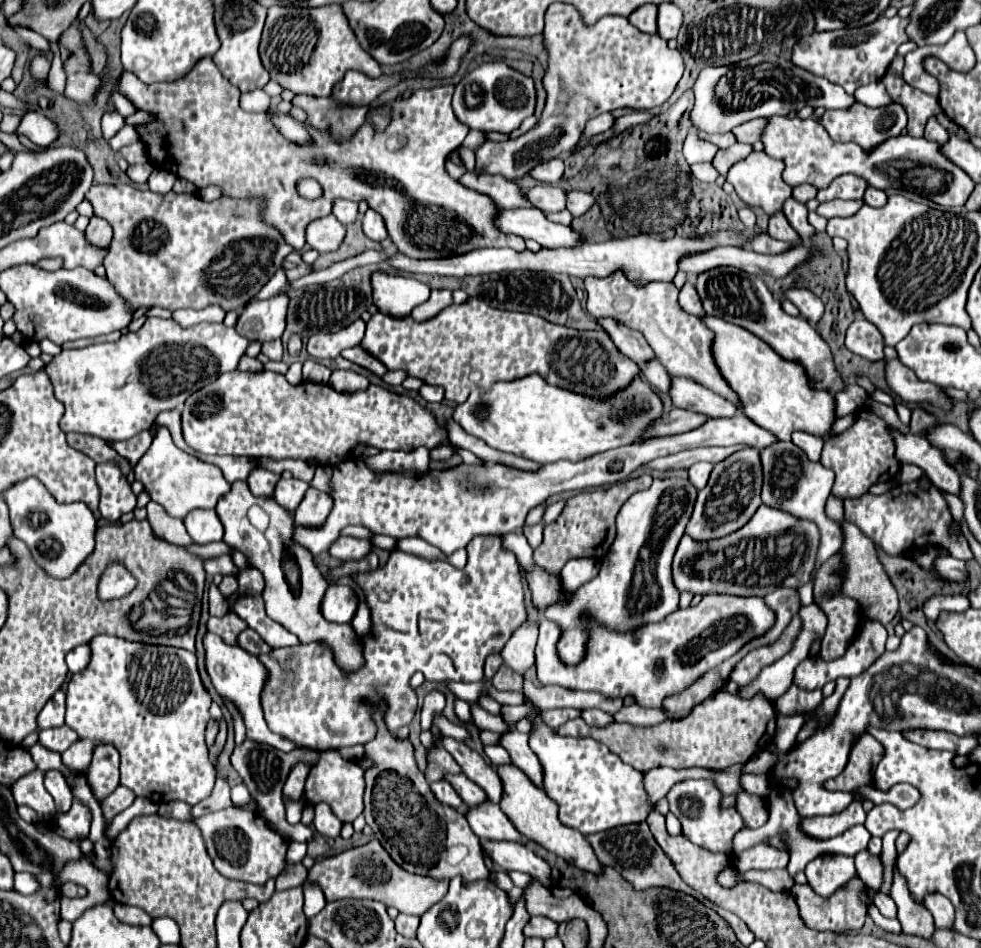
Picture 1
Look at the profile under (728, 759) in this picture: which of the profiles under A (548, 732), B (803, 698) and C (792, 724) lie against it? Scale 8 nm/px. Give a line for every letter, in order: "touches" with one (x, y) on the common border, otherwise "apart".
A: touches (602, 744)
B: touches (774, 709)
C: touches (775, 729)

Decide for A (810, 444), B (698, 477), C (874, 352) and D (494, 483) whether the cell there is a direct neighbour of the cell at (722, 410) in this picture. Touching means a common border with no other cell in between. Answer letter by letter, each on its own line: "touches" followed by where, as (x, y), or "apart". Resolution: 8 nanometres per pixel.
A: apart
B: apart
C: apart
D: touches (725, 417)

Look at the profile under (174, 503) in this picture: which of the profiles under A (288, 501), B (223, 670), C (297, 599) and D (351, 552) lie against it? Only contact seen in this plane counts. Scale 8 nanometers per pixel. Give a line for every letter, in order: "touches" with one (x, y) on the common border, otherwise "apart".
A: apart
B: apart
C: touches (222, 496)
D: apart

